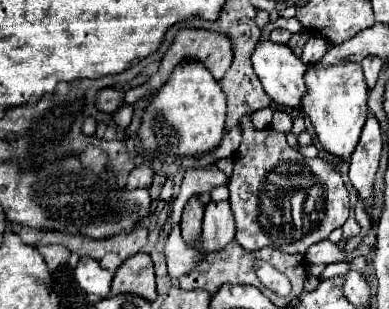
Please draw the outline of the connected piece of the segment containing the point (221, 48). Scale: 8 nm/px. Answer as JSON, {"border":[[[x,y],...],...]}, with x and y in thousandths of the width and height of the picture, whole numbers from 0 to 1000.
{"border":[[[468,94],[468,100],[452,113],[447,139],[437,146],[427,184],[416,191],[406,236],[401,236],[396,249],[386,249],[370,275],[324,294],[324,307],[319,307],[324,340],[344,340],[344,333],[365,327],[370,314],[375,314],[375,320],[391,320],[391,314],[406,301],[406,288],[432,262],[432,249],[437,249],[437,236],[447,230],[447,217],[452,217],[463,197],[478,197],[478,191],[504,191],[504,197],[514,197],[524,217],[535,217],[535,230],[550,243],[550,256],[566,262],[566,256],[576,249],[576,236],[586,230],[591,204],[596,204],[596,139],[591,139],[591,126],[586,126],[581,113],[566,113],[566,107],[540,107],[540,100],[524,100],[524,94]]]}

